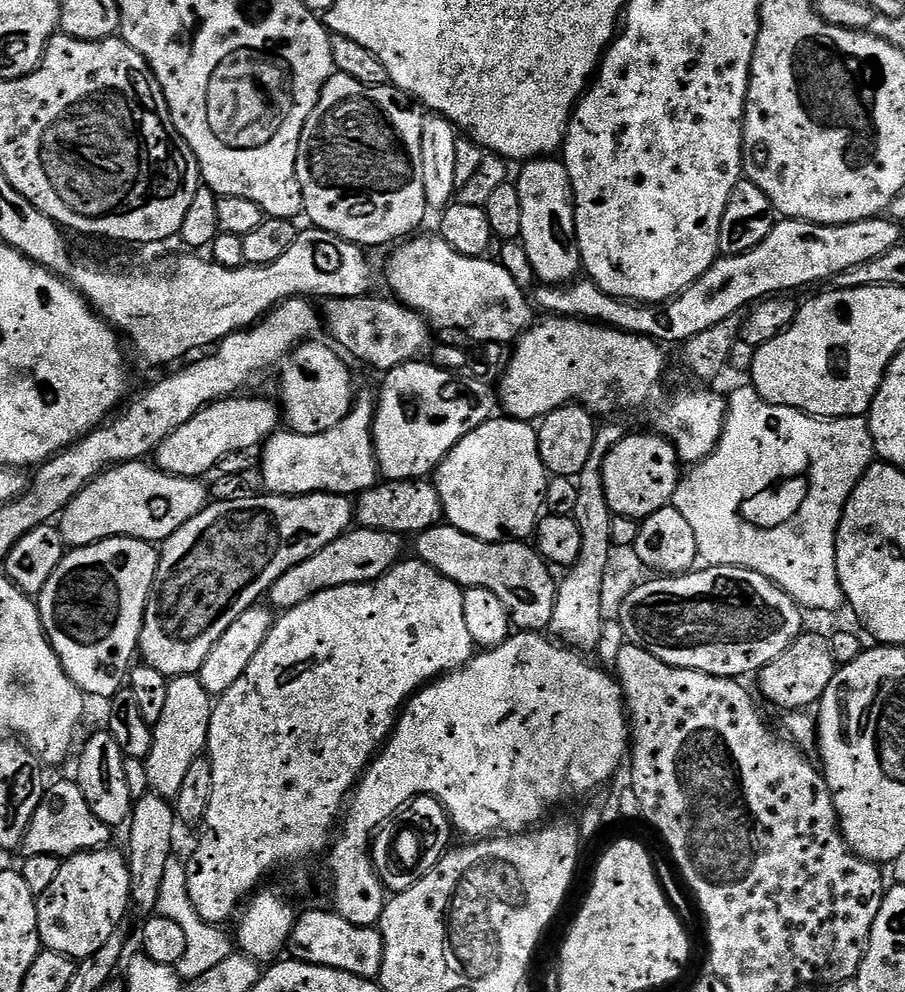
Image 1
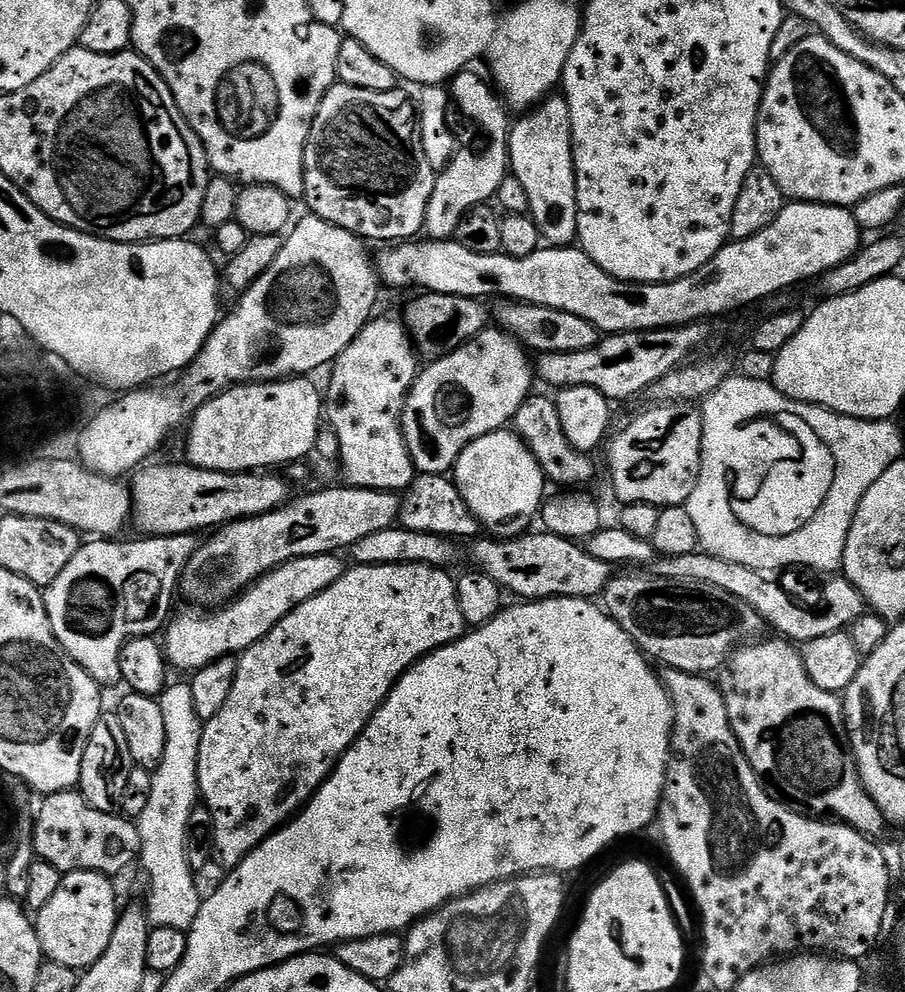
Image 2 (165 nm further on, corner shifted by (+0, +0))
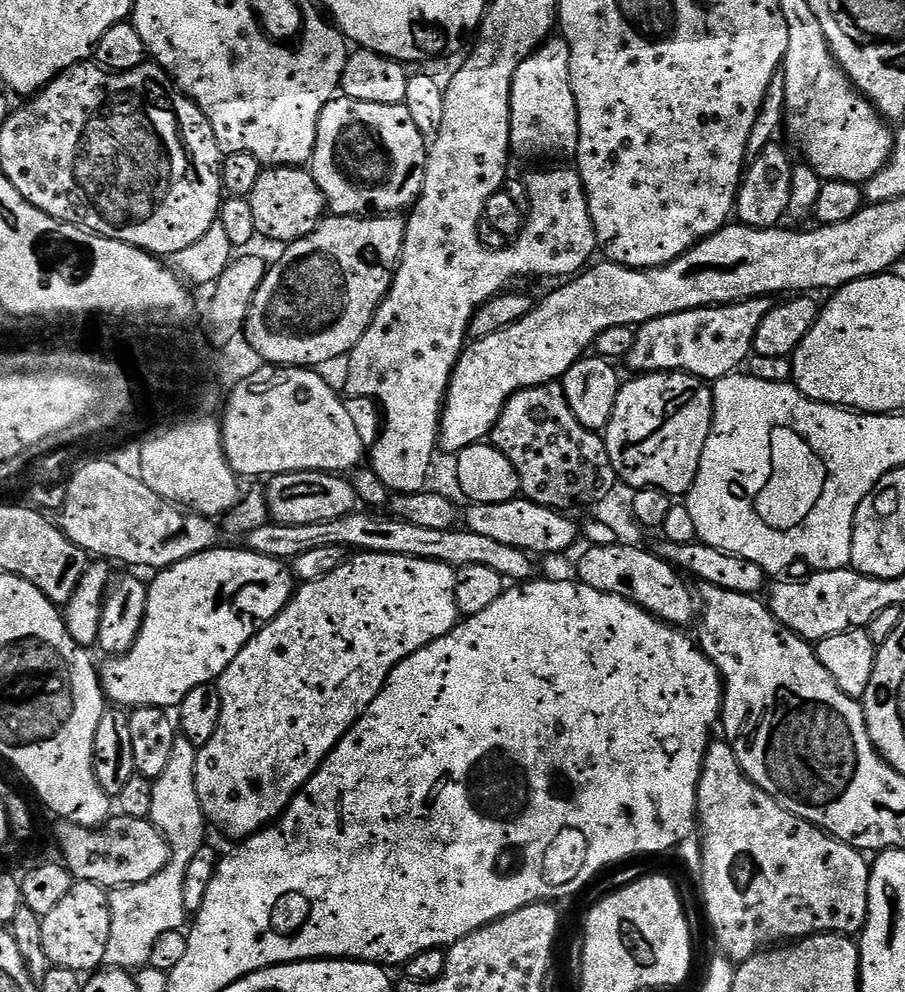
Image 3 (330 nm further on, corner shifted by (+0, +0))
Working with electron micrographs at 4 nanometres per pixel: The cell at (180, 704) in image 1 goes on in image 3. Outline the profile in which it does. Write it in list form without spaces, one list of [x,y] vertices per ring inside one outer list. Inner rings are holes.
[[[177,735],[174,750],[170,750],[170,762],[166,762],[166,770],[162,770],[162,774],[156,777],[152,785],[154,810],[150,819],[153,826],[166,838],[172,857],[162,871],[150,878],[150,882],[111,889],[108,898],[110,942],[106,942],[104,959],[108,968],[139,970],[145,967],[150,958],[150,950],[154,950],[154,942],[158,942],[159,936],[185,927],[182,886],[186,878],[186,866],[190,866],[194,854],[198,854],[198,850],[206,844],[206,821],[196,789],[197,751],[185,736]]]

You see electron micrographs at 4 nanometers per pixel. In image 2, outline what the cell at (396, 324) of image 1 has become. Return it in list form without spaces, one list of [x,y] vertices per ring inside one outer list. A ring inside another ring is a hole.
[[[428,292],[420,294],[420,297],[402,313],[402,319],[417,353],[423,359],[425,356],[425,361],[431,362],[449,356],[489,327],[490,308],[488,312],[484,304],[487,303],[483,299]]]

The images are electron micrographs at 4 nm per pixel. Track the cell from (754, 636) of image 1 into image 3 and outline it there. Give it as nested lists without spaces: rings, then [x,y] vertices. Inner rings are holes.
[[[591,545],[585,547],[576,564],[575,575],[579,583],[594,586],[594,590],[609,592],[627,600],[633,600],[652,616],[673,626],[688,626],[698,616],[698,596],[688,589],[689,581],[663,556],[655,551],[647,552],[644,546],[636,545]]]

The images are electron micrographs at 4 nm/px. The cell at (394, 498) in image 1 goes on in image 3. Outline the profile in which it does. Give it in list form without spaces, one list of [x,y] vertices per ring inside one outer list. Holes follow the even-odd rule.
[[[517,498],[515,500],[507,500],[506,502],[498,502],[497,504],[474,504],[469,503],[468,509],[463,509],[462,520],[469,532],[477,532],[483,534],[486,538],[494,538],[494,542],[498,542],[502,546],[514,546],[518,550],[540,556],[552,556],[555,552],[564,552],[576,540],[576,532],[578,536],[578,526],[571,520],[571,515],[565,514],[563,511],[555,508],[547,508],[541,504],[536,504],[533,500]]]

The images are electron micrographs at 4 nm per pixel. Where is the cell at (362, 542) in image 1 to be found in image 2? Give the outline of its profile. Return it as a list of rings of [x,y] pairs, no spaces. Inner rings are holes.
[[[329,554],[291,560],[266,573],[251,588],[241,592],[235,600],[219,610],[204,610],[201,616],[177,611],[169,619],[162,636],[162,647],[169,665],[191,674],[210,662],[221,660],[223,656],[245,652],[266,634],[270,634],[270,630],[274,630],[274,626],[278,626],[286,614],[302,606],[302,602],[334,586],[334,582],[338,582],[338,578],[342,578],[346,571],[346,564],[340,558],[339,555]]]

